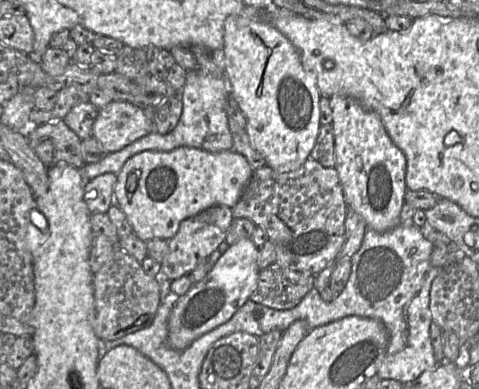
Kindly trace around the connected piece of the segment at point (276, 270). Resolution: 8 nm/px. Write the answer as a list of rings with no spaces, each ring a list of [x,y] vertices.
[[[275,262],[260,270],[257,287],[249,299],[276,310],[288,310],[294,308],[314,287],[314,284],[315,275],[294,271]]]

